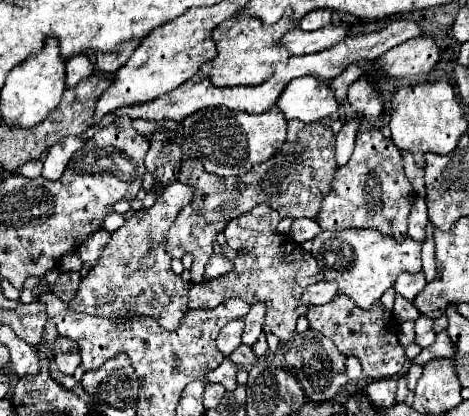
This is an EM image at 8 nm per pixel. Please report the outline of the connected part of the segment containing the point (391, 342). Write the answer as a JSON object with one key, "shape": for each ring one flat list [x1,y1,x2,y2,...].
{"shape":[[335,295,325,305,313,305,307,315,311,329,319,331,321,335,329,337,343,355,353,355,363,365,363,375,367,379,387,379,395,377,405,369,407,355,401,343,397,341,397,321,395,317,383,309,377,301,369,309,361,309,359,305,351,303,347,295]]}

